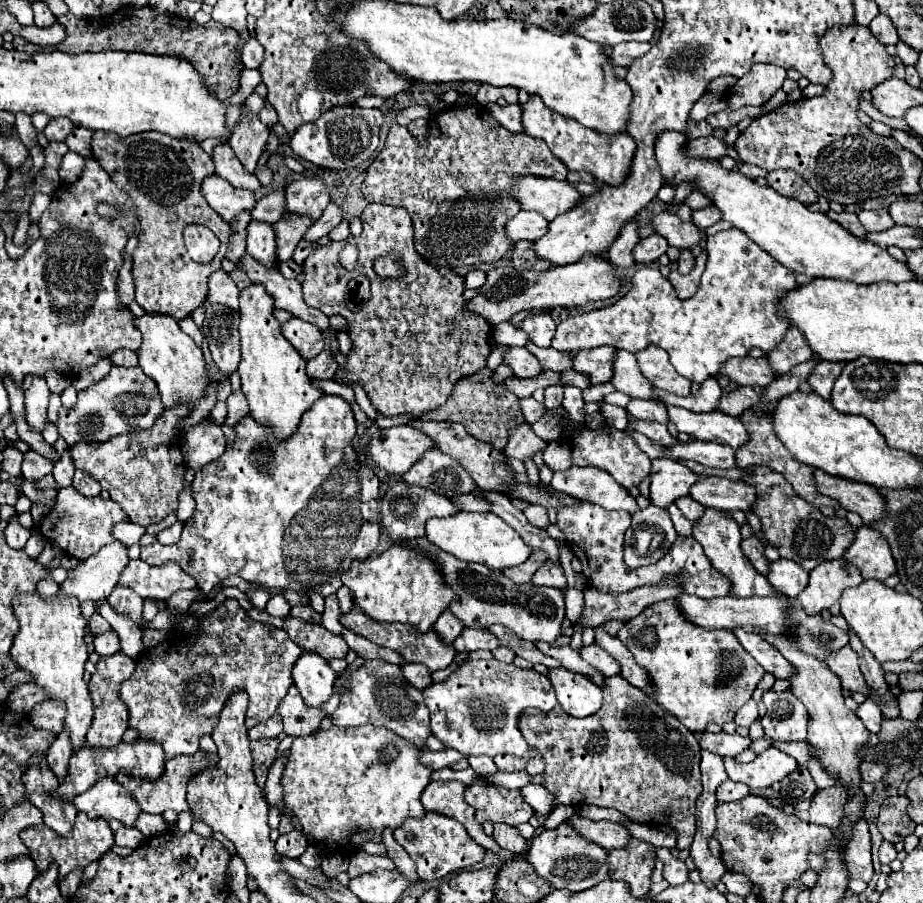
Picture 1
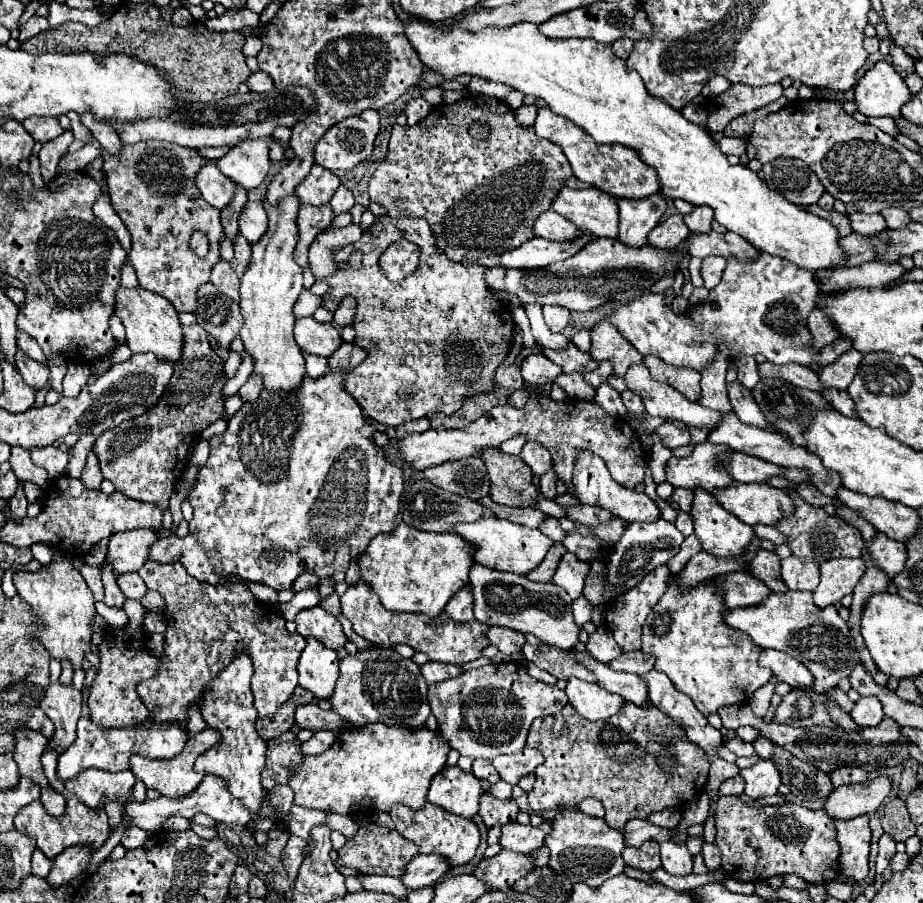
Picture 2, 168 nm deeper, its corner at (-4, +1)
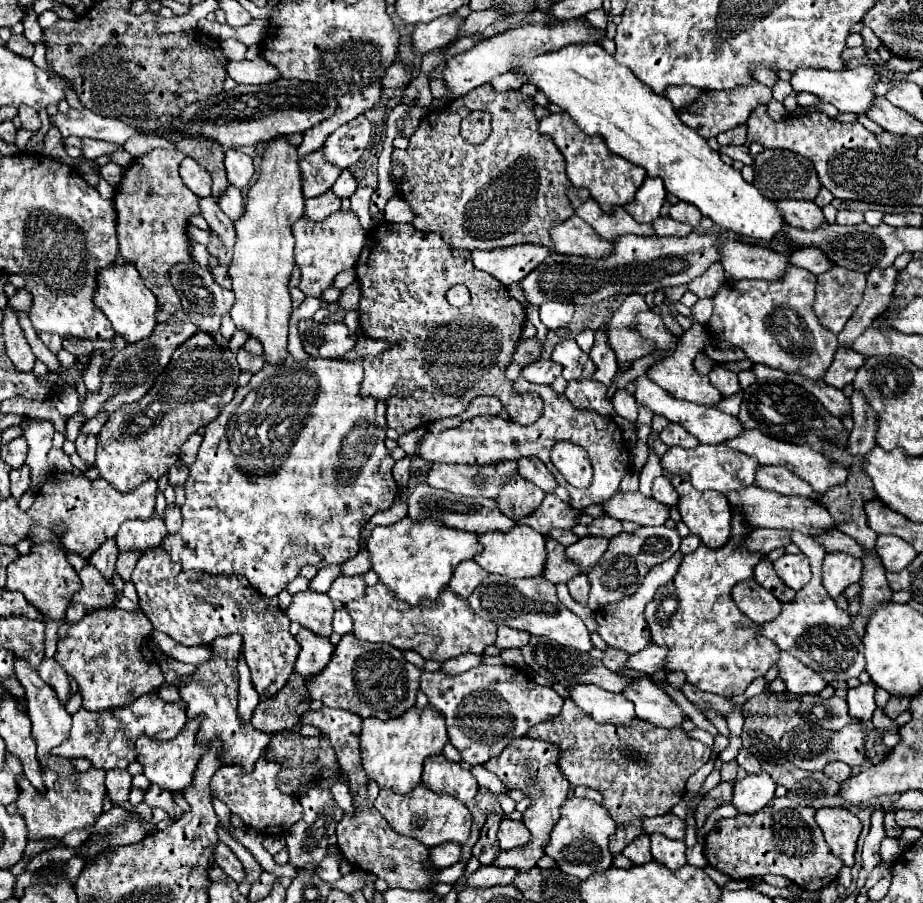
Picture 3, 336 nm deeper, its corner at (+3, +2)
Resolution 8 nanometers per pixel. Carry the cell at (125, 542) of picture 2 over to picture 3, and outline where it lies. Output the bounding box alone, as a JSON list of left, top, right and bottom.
[114,514,168,552]

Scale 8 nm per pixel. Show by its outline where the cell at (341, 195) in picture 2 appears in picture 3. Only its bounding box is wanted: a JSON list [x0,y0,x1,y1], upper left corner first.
[332,170,358,200]

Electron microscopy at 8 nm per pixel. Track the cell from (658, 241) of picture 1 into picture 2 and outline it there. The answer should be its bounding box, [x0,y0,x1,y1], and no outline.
[649,213,689,249]

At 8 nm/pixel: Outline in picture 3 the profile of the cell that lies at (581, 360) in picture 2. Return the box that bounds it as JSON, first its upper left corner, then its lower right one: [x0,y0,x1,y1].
[552,340,596,380]

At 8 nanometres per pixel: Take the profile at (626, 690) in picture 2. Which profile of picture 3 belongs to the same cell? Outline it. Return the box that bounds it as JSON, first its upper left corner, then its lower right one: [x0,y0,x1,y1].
[622,678,686,728]

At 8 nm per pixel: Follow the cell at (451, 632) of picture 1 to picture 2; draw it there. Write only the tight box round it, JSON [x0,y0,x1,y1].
[445,585,473,621]

